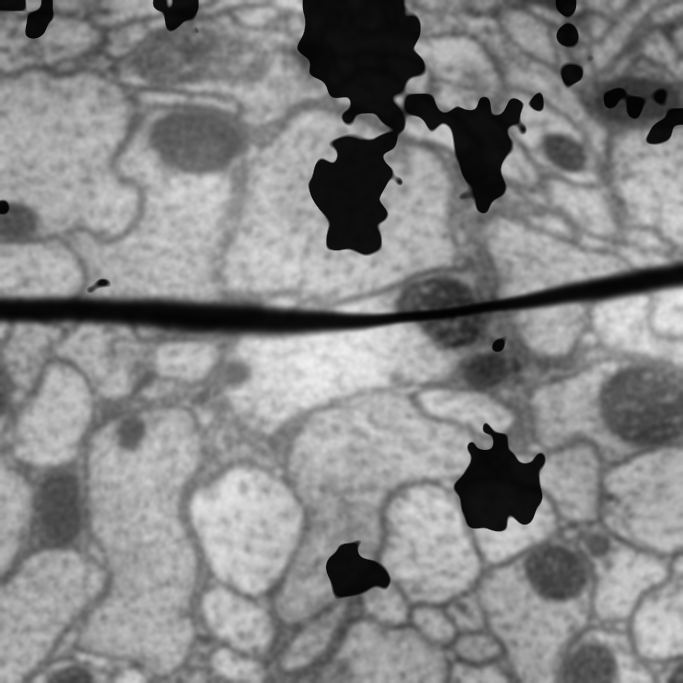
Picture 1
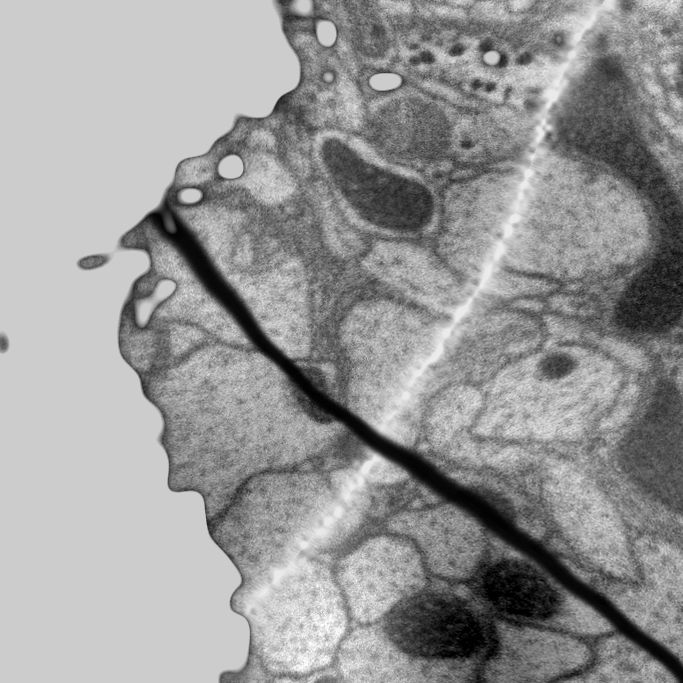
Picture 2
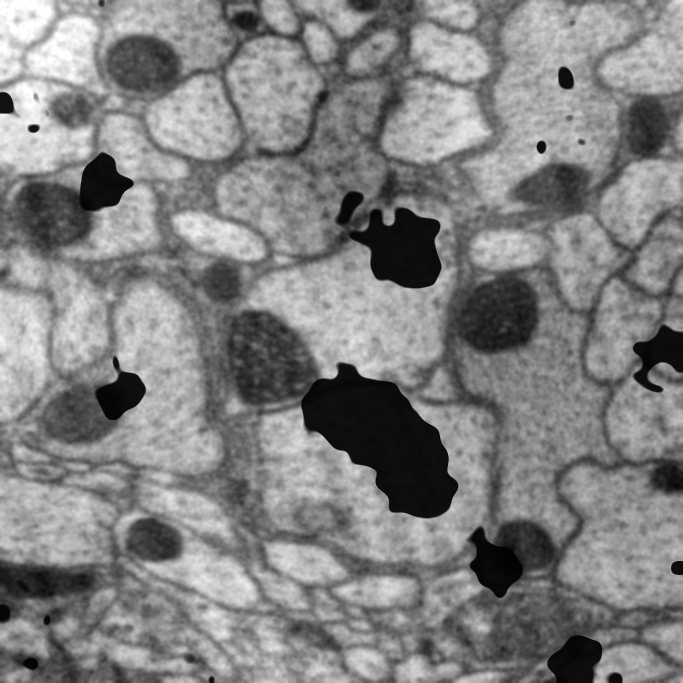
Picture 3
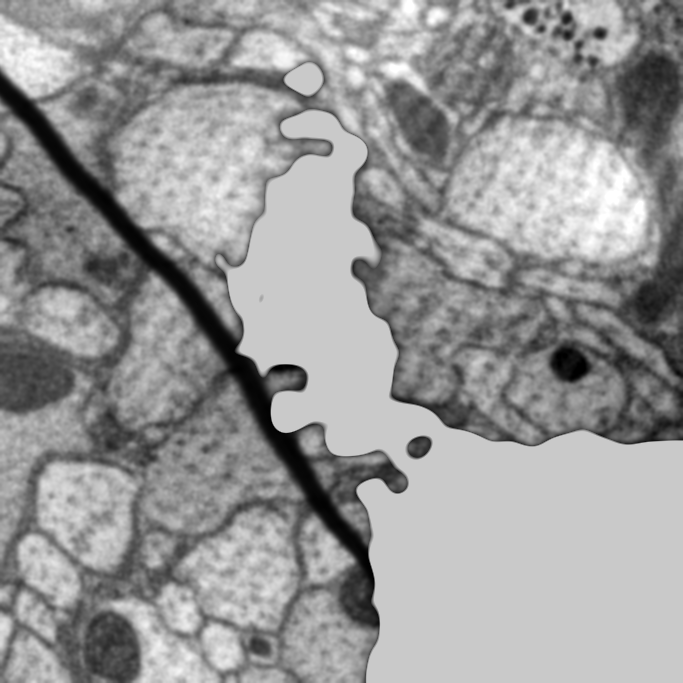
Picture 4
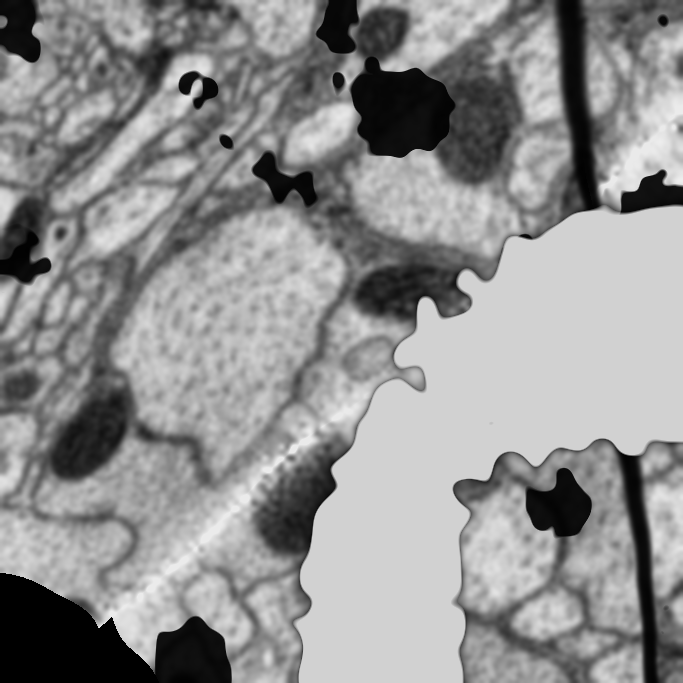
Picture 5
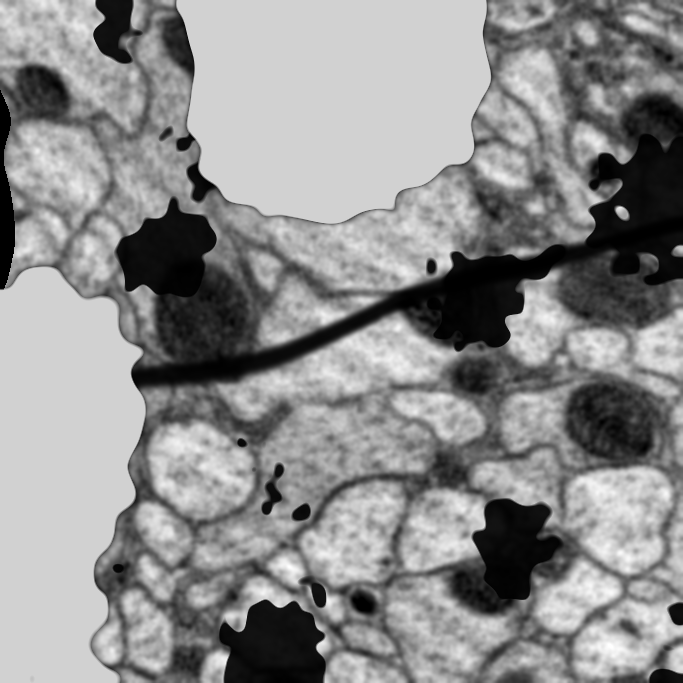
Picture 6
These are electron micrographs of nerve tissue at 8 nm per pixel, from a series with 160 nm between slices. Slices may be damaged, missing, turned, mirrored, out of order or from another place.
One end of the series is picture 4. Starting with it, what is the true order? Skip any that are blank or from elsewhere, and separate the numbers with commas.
4, 2, 3, 1, 6, 5

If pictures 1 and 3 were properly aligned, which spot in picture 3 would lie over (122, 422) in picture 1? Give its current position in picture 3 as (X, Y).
(574, 192)

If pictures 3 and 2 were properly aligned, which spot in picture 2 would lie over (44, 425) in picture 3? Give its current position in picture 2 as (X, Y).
(504, 346)

